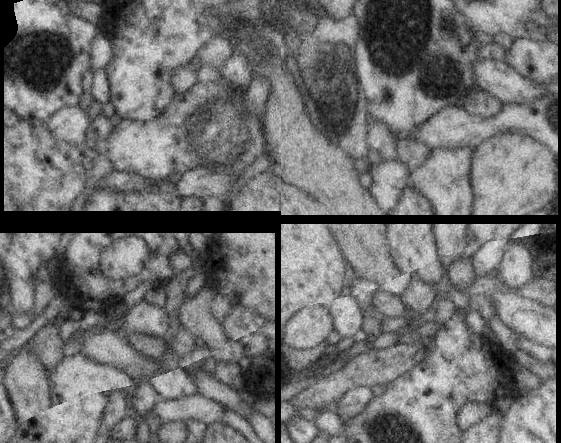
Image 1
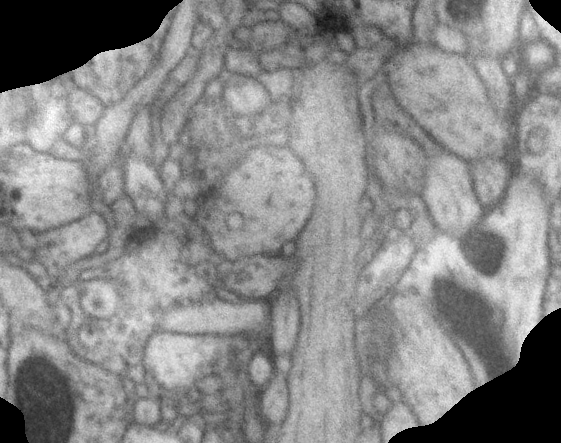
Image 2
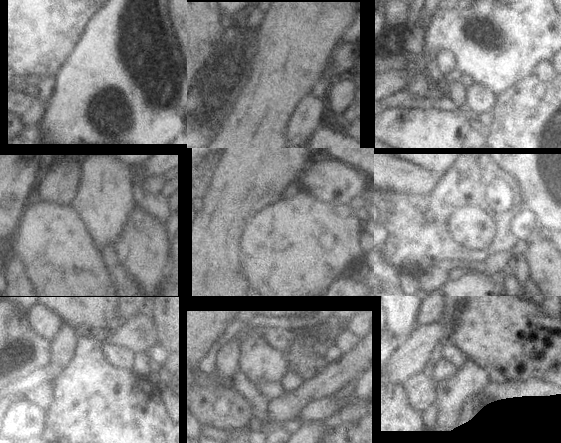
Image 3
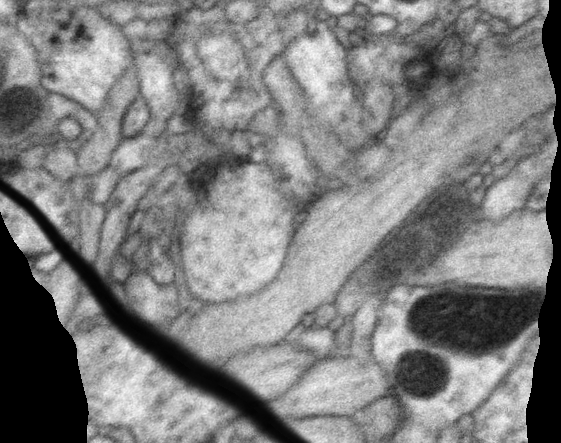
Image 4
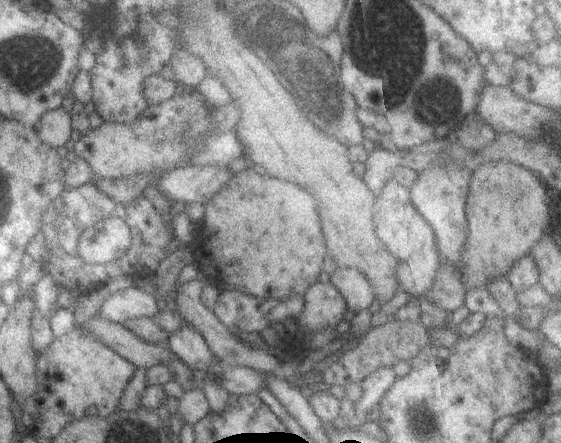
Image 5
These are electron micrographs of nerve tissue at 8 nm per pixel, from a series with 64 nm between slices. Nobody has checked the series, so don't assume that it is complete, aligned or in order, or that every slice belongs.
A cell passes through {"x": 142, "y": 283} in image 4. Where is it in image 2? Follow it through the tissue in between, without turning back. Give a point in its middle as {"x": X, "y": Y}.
{"x": 244, "y": 95}

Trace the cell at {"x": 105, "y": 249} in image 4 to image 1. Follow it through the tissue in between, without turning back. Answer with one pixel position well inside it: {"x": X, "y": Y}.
{"x": 193, "y": 316}

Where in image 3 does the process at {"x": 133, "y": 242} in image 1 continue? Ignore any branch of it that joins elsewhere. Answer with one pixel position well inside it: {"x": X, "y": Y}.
{"x": 474, "y": 227}

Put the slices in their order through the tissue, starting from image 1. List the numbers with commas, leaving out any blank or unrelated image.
1, 5, 4, 3, 2

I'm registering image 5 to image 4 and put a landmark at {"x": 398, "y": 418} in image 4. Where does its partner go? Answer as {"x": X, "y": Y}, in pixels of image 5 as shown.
{"x": 479, "y": 125}

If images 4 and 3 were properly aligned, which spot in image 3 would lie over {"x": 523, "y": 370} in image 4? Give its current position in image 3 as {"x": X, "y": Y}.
{"x": 84, "y": 15}

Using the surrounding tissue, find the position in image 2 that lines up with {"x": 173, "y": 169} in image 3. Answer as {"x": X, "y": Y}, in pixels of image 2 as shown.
{"x": 394, "y": 238}

